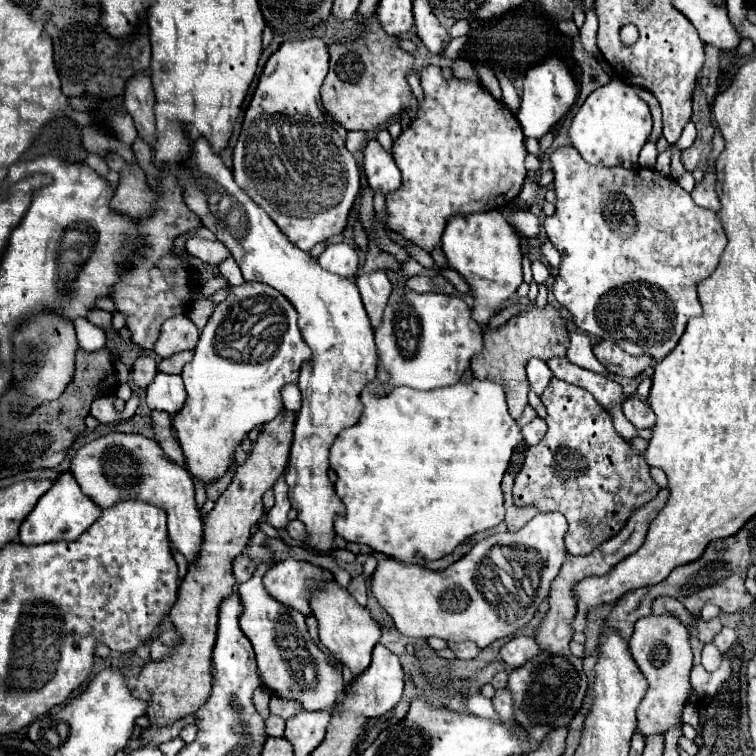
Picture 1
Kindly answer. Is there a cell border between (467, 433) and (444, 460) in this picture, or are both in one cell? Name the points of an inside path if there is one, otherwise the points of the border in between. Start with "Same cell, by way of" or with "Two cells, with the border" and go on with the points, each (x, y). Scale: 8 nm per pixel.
Same cell, by way of (460, 452)

